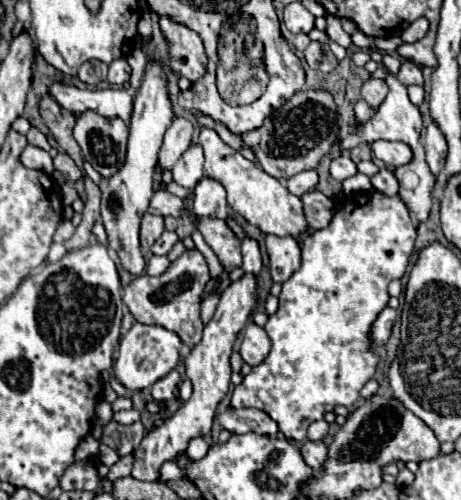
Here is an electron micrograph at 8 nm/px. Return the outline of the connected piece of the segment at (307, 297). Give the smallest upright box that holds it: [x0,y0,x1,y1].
[230,191,416,441]

